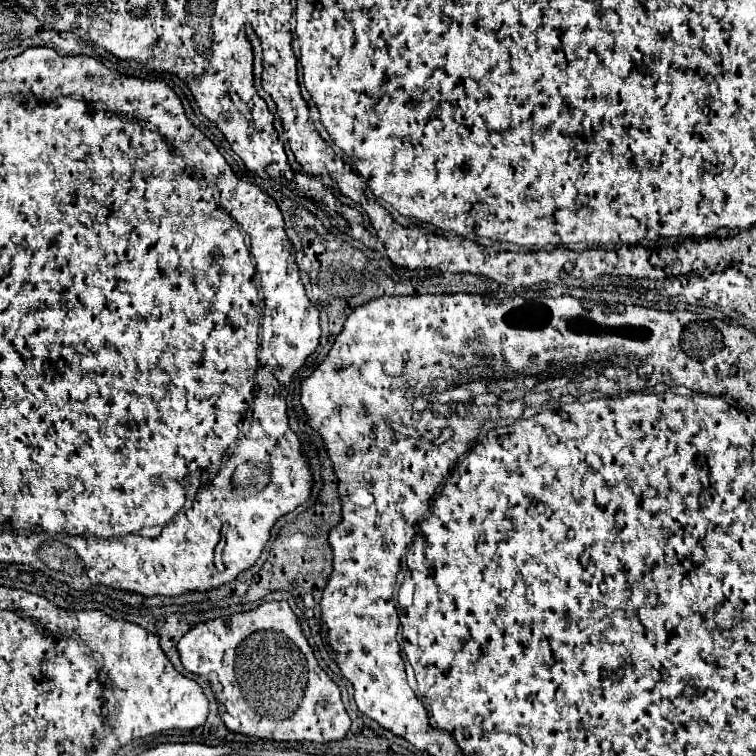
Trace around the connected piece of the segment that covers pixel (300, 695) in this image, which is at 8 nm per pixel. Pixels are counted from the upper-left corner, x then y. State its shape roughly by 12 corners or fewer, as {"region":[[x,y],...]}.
{"region":[[287,602],[177,644],[231,732],[333,742],[351,720]]}

